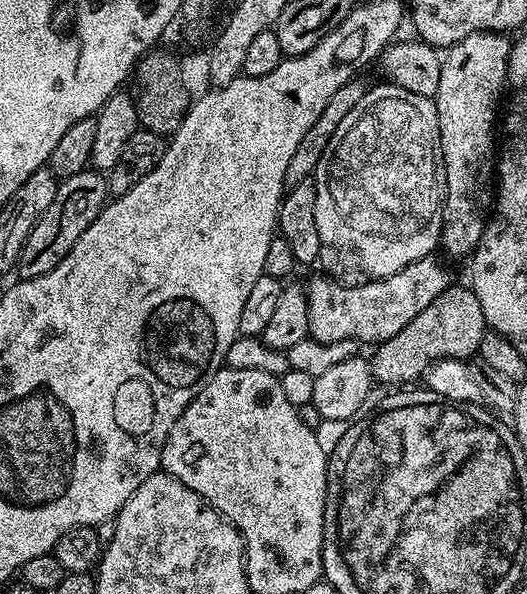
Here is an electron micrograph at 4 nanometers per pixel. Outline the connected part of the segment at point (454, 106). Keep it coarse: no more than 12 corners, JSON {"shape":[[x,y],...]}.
{"shape":[[511,40],[444,53],[441,242],[472,257],[495,204]]}

